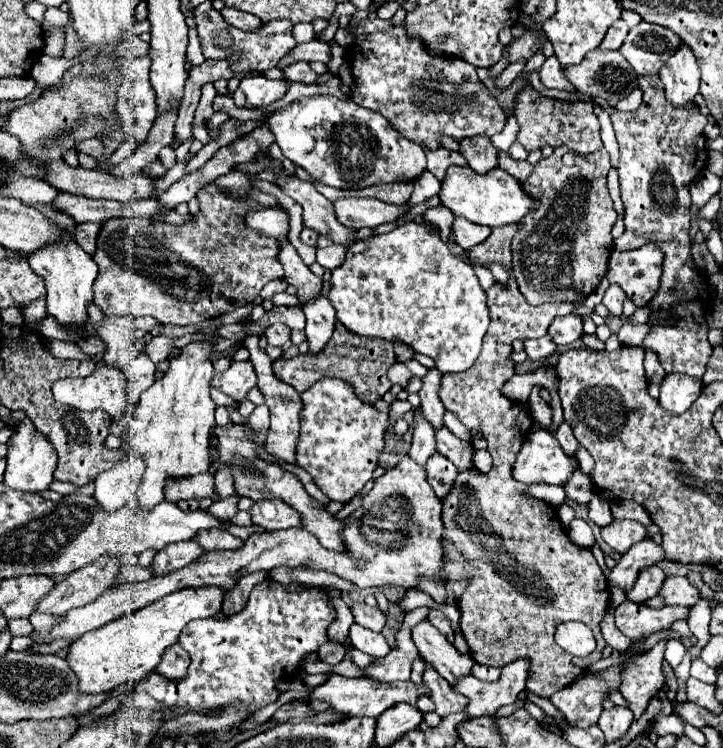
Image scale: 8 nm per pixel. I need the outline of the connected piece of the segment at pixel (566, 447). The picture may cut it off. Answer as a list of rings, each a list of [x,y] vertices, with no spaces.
[[[563,422],[563,424],[559,426],[559,430],[557,430],[555,438],[557,438],[557,442],[561,444],[563,452],[565,452],[567,456],[573,456],[573,458],[577,460],[577,448],[579,448],[579,442],[575,440],[573,430],[571,430],[571,426],[569,426],[567,422]]]

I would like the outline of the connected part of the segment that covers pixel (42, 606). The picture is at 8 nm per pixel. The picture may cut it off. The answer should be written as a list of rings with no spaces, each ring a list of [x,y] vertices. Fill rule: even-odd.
[[[101,556],[97,562],[79,568],[77,572],[69,574],[63,582],[57,582],[55,588],[39,602],[37,610],[61,616],[71,608],[85,606],[105,590],[119,584],[117,572],[119,572],[119,558]]]

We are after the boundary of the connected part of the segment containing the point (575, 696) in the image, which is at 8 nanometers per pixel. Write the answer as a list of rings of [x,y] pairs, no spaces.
[[[623,658],[621,664],[607,668],[601,676],[595,676],[595,674],[581,676],[571,686],[549,696],[551,704],[557,706],[565,714],[565,718],[577,728],[587,728],[597,724],[603,712],[601,702],[607,698],[609,688],[615,688],[615,690],[619,688],[623,664],[627,664],[629,660],[631,658]]]

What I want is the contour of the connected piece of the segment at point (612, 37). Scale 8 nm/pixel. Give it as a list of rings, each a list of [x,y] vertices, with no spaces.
[[[619,18],[617,22],[613,22],[613,24],[609,26],[607,36],[603,38],[603,42],[601,42],[599,48],[601,48],[601,50],[617,50],[617,48],[623,44],[627,32],[629,32],[629,26]]]

